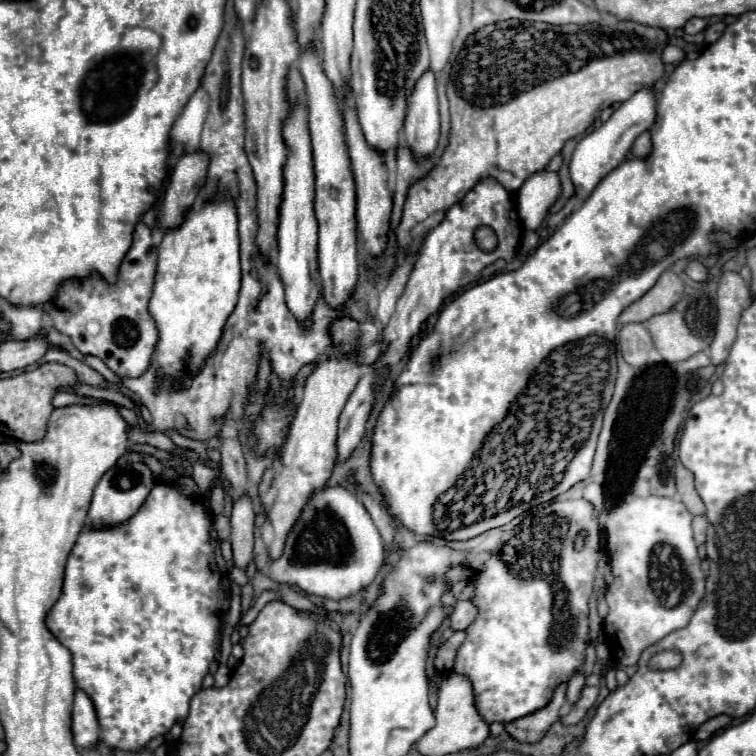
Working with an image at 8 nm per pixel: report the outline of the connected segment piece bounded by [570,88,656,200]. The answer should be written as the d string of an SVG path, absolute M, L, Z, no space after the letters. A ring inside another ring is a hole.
M640 90L636 92L630 100L622 102L614 114L602 122L600 128L592 130L588 136L584 136L574 154L572 154L572 160L570 160L570 176L572 176L572 182L576 186L576 196L580 200L586 200L590 196L590 192L598 186L598 182L608 174L612 172L616 166L620 166L626 158L626 154L630 152L634 140L650 130L650 126L654 124L654 118L656 118L656 100L654 100L654 90Z

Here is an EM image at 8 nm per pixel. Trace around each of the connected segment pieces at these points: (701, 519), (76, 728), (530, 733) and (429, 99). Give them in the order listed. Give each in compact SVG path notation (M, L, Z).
M694 516L694 538L696 538L698 544L704 542L704 538L706 538L706 528L708 528L706 516Z
M76 690L74 710L72 710L72 732L74 744L78 748L92 748L100 740L100 726L96 720L96 710L86 692Z
M562 682L562 684L556 686L552 700L544 708L532 712L528 716L522 716L522 718L516 718L516 720L508 722L506 732L512 734L520 742L540 740L544 736L544 732L558 720L558 712L564 704L564 696L566 696L566 684Z
M428 70L412 98L408 100L408 118L404 122L404 144L412 148L416 158L426 158L438 148L440 138L440 114L438 114L438 94L432 70Z

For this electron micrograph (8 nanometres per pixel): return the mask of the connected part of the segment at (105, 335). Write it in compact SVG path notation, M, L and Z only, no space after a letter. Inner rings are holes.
M140 220L134 228L134 234L132 234L132 246L126 252L124 260L120 262L118 280L114 284L110 284L94 272L90 272L84 278L66 280L60 286L58 296L48 306L52 326L58 332L66 334L82 354L98 356L120 378L138 378L138 376L142 376L146 372L146 368L150 366L150 360L152 360L152 354L154 354L154 348L156 348L156 342L158 342L156 324L154 324L154 320L148 312L148 300L152 296L154 274L156 274L156 246L152 242L150 228Z

